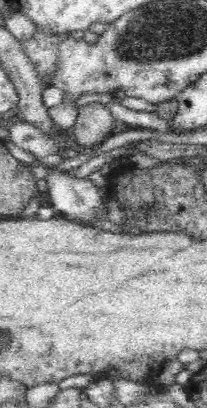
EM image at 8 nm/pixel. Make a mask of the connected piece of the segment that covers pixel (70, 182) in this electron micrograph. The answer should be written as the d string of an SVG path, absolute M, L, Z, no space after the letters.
M48 166L46 170L44 179L54 211L60 211L68 219L83 225L90 223L94 215L100 215L102 191L92 181L86 177L76 177L57 166Z

